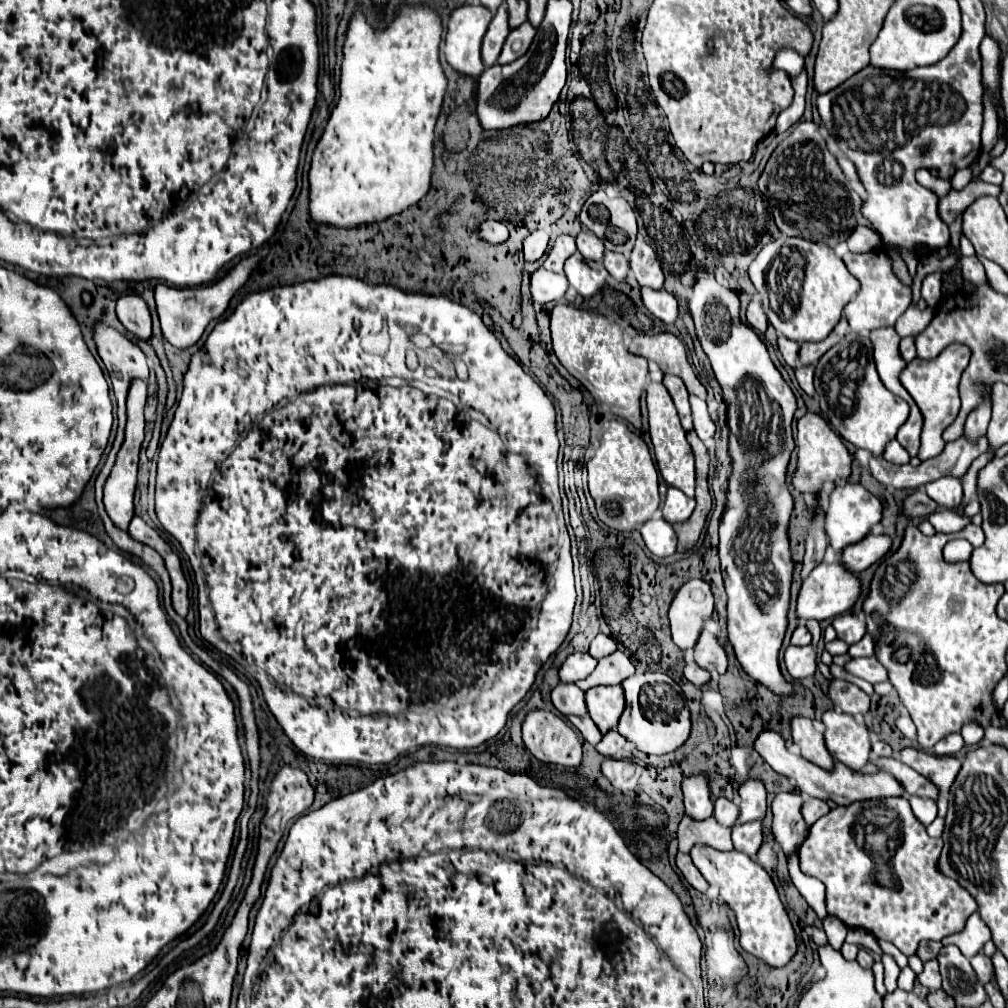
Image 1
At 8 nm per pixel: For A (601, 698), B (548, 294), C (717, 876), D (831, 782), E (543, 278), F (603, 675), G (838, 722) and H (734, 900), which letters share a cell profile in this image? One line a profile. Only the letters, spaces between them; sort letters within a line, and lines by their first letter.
A
B E
C H
D
F
G

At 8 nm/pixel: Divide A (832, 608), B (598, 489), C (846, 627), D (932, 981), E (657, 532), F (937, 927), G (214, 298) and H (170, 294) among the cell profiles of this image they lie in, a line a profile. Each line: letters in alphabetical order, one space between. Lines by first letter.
A
B
C
D
E
F
G H

